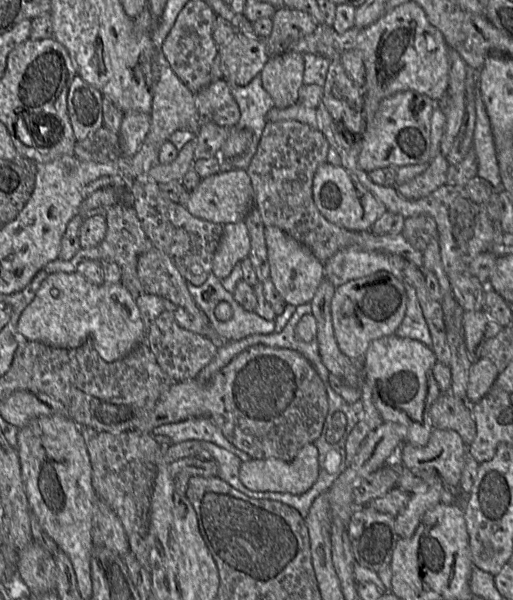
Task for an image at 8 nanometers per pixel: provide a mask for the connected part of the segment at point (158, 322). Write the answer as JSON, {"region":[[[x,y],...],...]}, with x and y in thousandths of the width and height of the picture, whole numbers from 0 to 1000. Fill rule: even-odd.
{"region":[[[324,515],[304,530],[285,555],[283,570],[316,617],[339,635],[353,637],[380,630],[417,597],[425,578],[409,565],[351,545],[337,518]]]}

